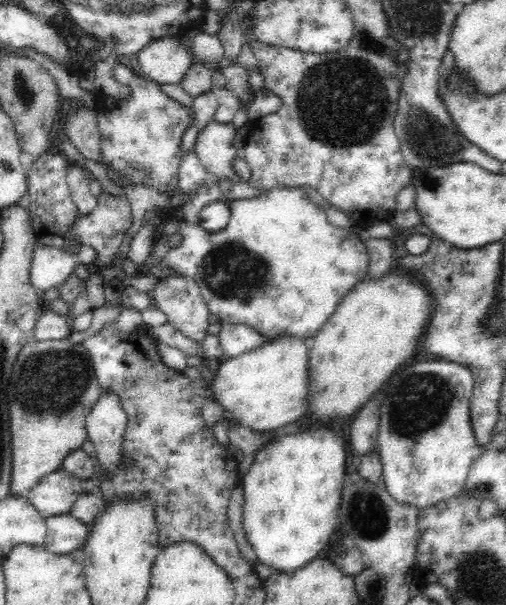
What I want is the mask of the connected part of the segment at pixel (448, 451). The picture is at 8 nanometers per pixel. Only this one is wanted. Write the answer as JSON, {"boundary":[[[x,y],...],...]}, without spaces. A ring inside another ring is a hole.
{"boundary":[[[433,360],[415,362],[385,384],[385,400],[379,414],[378,448],[382,478],[388,494],[400,504],[415,506],[418,510],[437,505],[456,496],[464,487],[474,459],[480,456],[471,427],[470,404],[474,387],[472,368],[465,363]]]}

